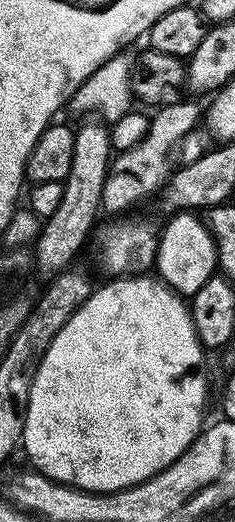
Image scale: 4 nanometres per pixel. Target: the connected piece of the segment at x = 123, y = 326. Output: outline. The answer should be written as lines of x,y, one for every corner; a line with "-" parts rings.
138,275
113,279
96,290
92,297
78,313
73,316
71,323
59,331
55,343
51,343
51,351
43,359
39,371
35,375
35,383
31,387
29,410
25,420
24,452
29,452
33,460
32,468
38,473
44,473
52,481
61,485
71,485
85,493
116,493
119,489
127,489
134,485
142,485
163,471
167,471
185,454
206,428
205,408
209,405
209,377
205,374
205,356
207,350
201,344
195,331
192,308
186,298
180,297
174,289
168,289
164,281
153,275

